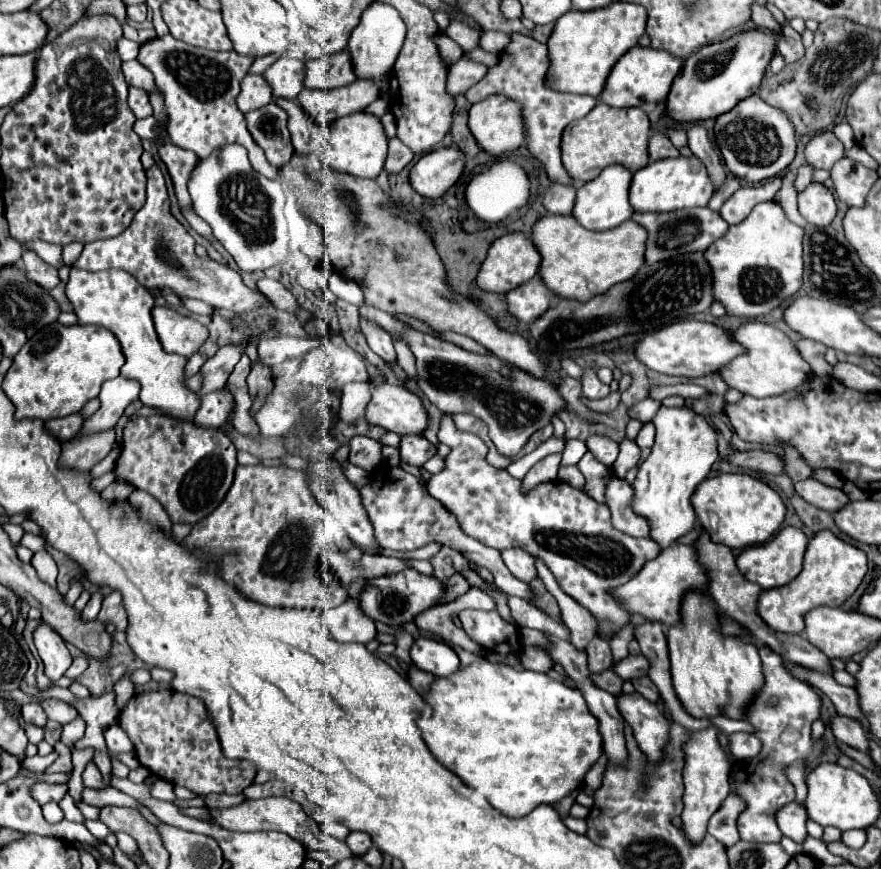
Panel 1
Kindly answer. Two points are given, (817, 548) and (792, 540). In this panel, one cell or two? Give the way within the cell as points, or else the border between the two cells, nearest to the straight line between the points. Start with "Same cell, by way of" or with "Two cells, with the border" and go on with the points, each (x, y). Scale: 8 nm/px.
Two cells, with the border (763, 590), (782, 587), (782, 585), (788, 585), (788, 583), (791, 583), (802, 572), (803, 558), (809, 543), (810, 536)

